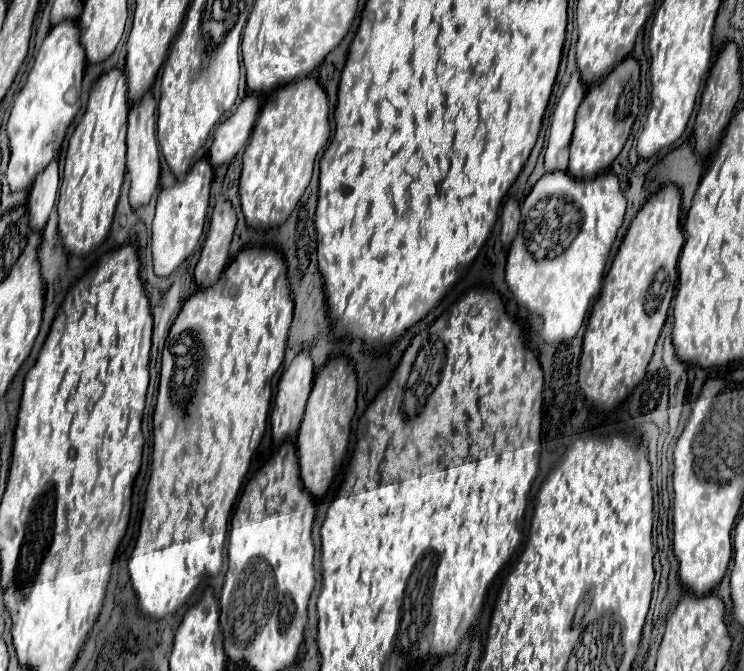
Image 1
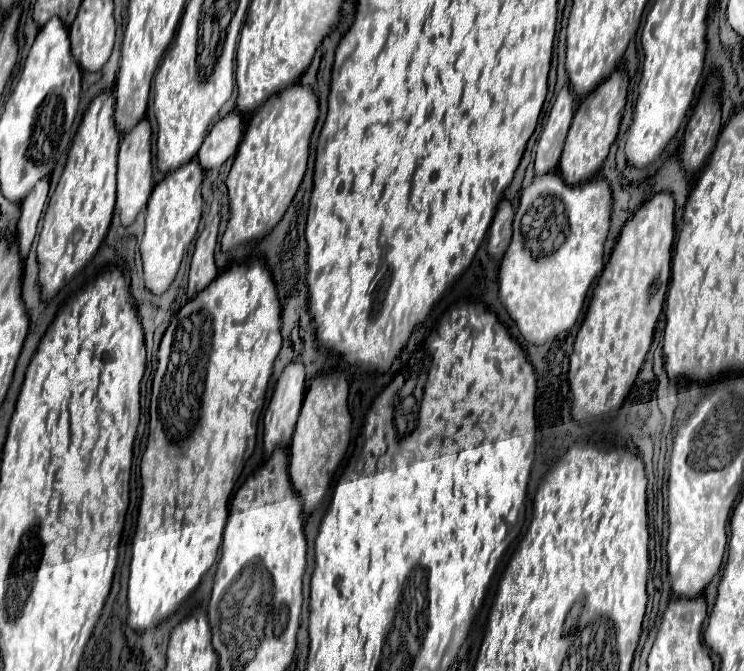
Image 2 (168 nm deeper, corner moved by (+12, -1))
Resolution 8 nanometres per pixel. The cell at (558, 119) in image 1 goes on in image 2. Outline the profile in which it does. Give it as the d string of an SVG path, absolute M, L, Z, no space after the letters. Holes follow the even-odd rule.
M562 87L556 95L556 101L552 105L552 111L548 115L548 123L540 135L538 147L536 147L536 175L544 175L558 169L562 145L570 127L570 121L574 117L574 103L576 97L568 87Z

